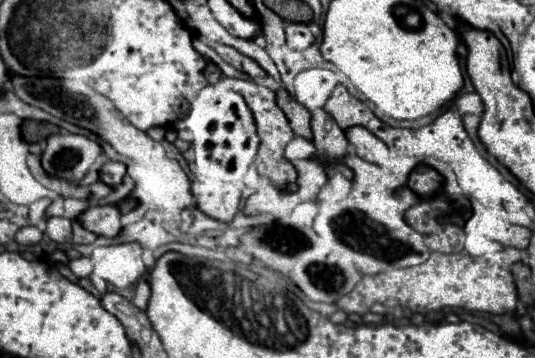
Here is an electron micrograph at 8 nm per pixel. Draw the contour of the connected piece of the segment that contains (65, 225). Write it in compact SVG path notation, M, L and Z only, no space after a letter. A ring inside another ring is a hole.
M51 216L47 218L47 230L45 234L53 242L69 242L71 240L71 220L63 216Z

